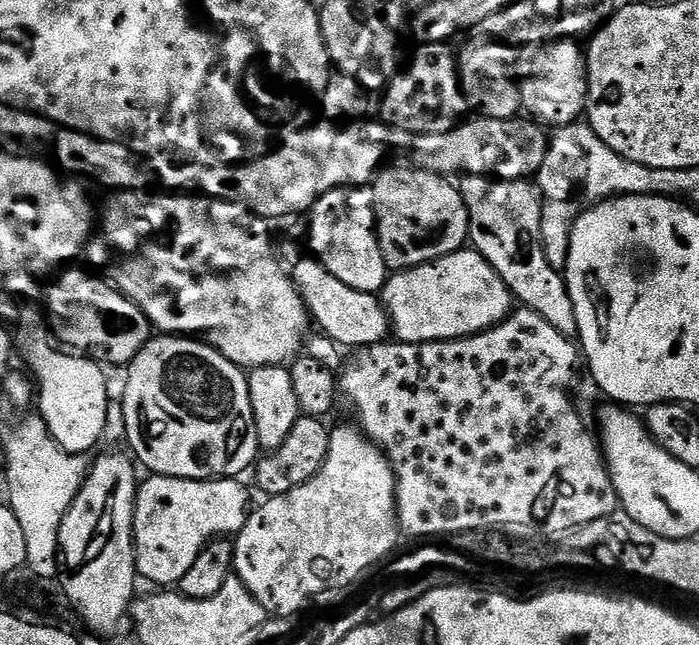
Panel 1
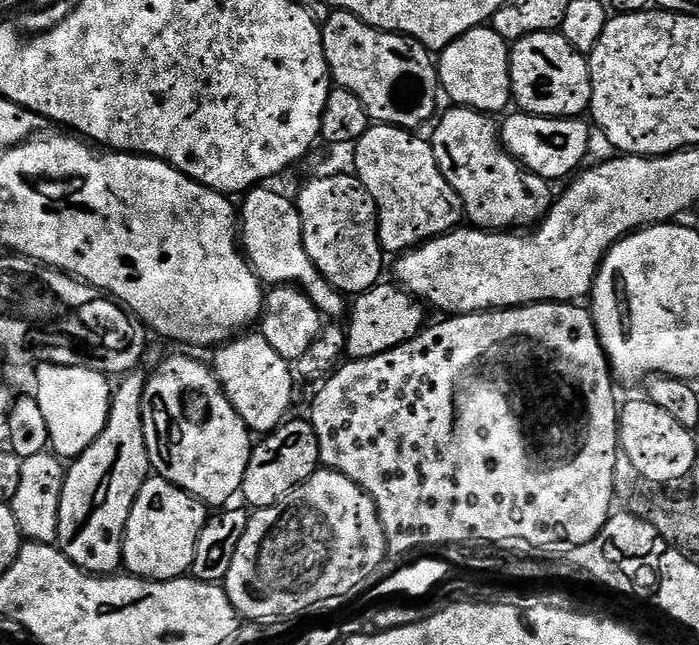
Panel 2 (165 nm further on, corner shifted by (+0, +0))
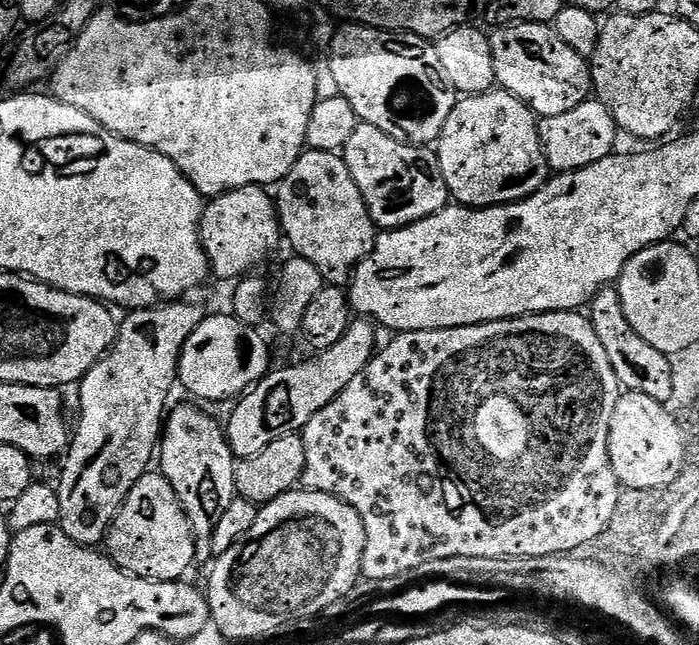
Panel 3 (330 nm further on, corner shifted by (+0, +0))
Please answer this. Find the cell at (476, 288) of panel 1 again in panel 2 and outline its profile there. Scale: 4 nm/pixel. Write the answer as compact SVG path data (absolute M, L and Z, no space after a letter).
M381 282L376 287L370 289L368 292L362 292L355 297L353 306L350 308L350 316L352 312L352 321L346 324L346 331L348 333L348 351L347 355L354 360L361 360L362 358L370 358L382 354L386 350L394 350L399 344L405 344L406 341L412 340L425 327L424 311L425 305L421 303L417 297L412 293L404 291L403 288L397 286L395 283Z

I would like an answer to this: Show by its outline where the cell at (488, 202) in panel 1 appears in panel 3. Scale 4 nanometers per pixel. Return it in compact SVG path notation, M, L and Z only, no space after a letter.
M503 90L457 99L434 151L451 199L466 208L517 204L533 196L550 179L536 113Z

